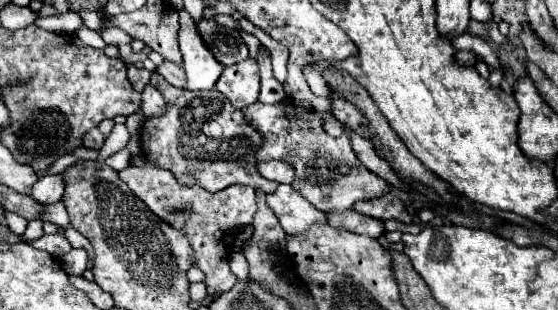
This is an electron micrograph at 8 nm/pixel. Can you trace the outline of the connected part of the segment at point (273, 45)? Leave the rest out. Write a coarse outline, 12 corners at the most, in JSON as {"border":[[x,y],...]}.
{"border":[[240,19],[246,33],[258,37],[272,55],[274,77],[286,81],[288,49],[264,29]]}

